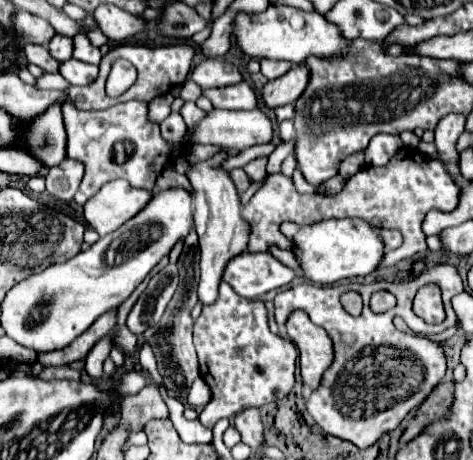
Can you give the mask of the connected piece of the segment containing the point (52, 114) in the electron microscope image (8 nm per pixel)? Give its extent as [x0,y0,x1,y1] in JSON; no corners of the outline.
[23,106,65,168]

